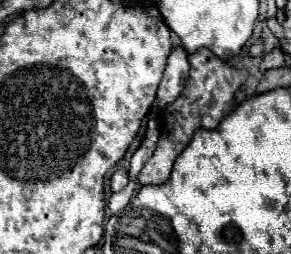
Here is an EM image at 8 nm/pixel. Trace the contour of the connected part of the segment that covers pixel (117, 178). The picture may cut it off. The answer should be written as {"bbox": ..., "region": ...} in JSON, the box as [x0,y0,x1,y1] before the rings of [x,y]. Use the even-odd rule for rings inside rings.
{"bbox":[112,169,128,191],"region":[[[118,169],[112,175],[112,191],[122,191],[128,185],[128,171],[126,169]]]}

